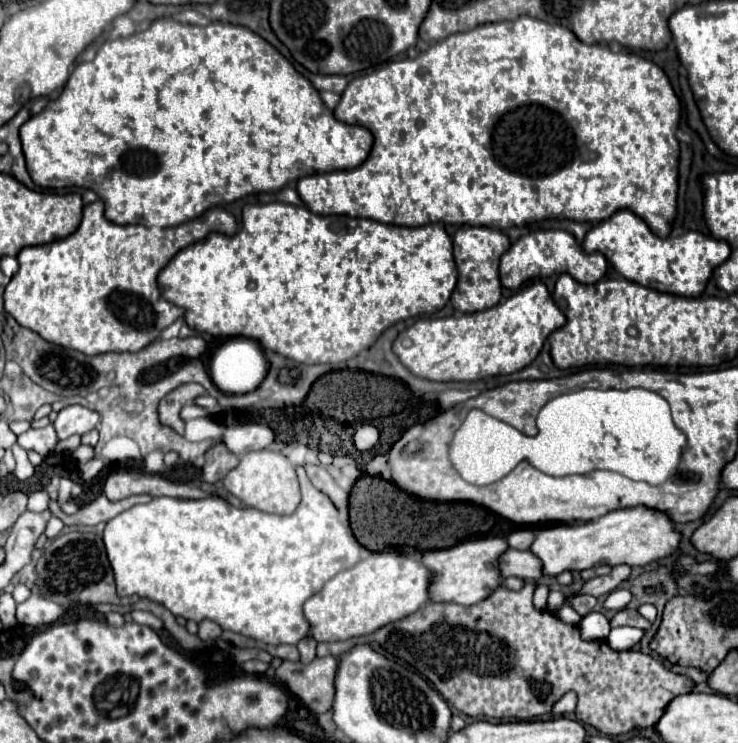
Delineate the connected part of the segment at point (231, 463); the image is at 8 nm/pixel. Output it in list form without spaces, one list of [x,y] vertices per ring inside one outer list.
[[[213,444],[207,452],[205,452],[205,466],[203,466],[203,482],[209,484],[217,484],[225,478],[225,474],[229,470],[233,470],[239,464],[239,458],[233,456],[223,444]]]

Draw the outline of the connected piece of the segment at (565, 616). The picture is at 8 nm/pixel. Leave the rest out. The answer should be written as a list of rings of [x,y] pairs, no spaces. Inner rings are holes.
[[[567,602],[567,604],[563,604],[563,608],[559,610],[559,614],[557,614],[561,620],[565,620],[565,622],[569,622],[569,624],[579,624],[579,616],[577,616],[577,612],[575,612],[575,608],[571,606],[571,602]]]

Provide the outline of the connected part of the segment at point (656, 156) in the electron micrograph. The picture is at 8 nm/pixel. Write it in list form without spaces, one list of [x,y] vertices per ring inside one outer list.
[[[521,16],[513,22],[493,22],[493,24],[483,24],[483,26],[477,26],[469,32],[461,32],[461,34],[453,34],[445,40],[441,40],[439,44],[431,46],[429,50],[421,52],[419,58],[415,60],[399,60],[399,62],[391,62],[387,68],[383,70],[377,70],[373,74],[367,74],[367,76],[357,76],[349,82],[349,86],[345,88],[345,92],[341,94],[341,102],[339,106],[335,108],[335,116],[337,120],[341,122],[347,122],[347,124],[359,124],[363,128],[367,128],[373,136],[375,136],[375,144],[373,144],[373,150],[369,154],[369,158],[355,170],[337,170],[337,172],[327,172],[327,174],[315,174],[315,176],[305,176],[297,182],[297,192],[301,196],[301,200],[305,202],[305,206],[315,212],[315,214],[345,214],[345,216],[355,216],[355,218],[371,218],[371,220],[377,220],[377,222],[383,222],[383,224],[395,224],[395,226],[425,226],[425,224],[467,224],[467,226],[489,226],[489,228],[499,228],[499,230],[505,230],[505,228],[511,228],[511,226],[527,226],[527,224],[533,224],[533,222],[539,222],[539,220],[545,220],[545,218],[569,218],[569,220],[577,220],[577,222],[603,222],[607,220],[613,212],[617,210],[631,210],[631,212],[637,212],[637,216],[641,216],[645,220],[645,224],[649,224],[649,228],[653,228],[653,232],[657,232],[657,236],[661,238],[667,238],[669,232],[671,232],[671,224],[673,224],[673,216],[677,214],[677,180],[679,180],[679,142],[677,142],[677,128],[679,128],[679,120],[681,120],[681,104],[679,104],[679,98],[675,96],[673,88],[671,88],[671,82],[667,78],[667,74],[653,62],[641,58],[641,56],[635,56],[635,54],[623,54],[623,52],[611,52],[607,46],[599,46],[599,44],[583,44],[571,30],[563,28],[563,26],[551,26],[547,22],[541,22],[537,18],[531,18],[531,16]]]

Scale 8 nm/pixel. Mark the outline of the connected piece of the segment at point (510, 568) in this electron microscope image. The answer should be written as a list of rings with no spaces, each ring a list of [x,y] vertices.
[[[505,550],[499,556],[499,574],[501,578],[507,576],[519,576],[525,580],[539,580],[541,574],[541,562],[531,554],[523,550]]]

